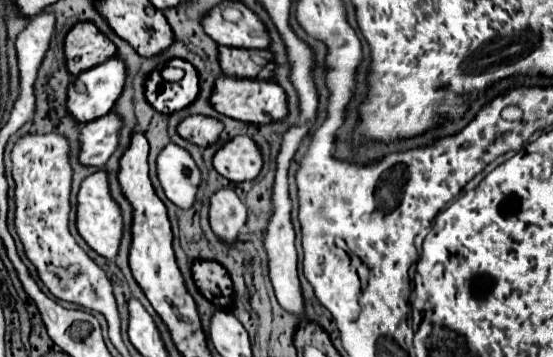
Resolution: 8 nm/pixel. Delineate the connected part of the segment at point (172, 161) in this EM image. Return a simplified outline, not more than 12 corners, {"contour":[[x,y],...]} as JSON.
{"contour":[[186,149],[158,155],[158,179],[174,205],[192,209],[202,173]]}

